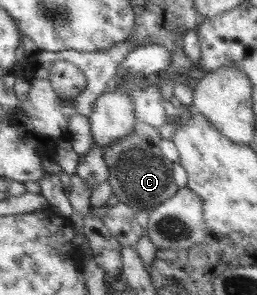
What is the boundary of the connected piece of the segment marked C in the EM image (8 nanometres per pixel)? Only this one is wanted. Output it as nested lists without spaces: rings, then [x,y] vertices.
[[[136,121],[131,134],[114,140],[104,150],[105,162],[110,169],[106,181],[111,185],[112,194],[128,206],[143,206],[151,210],[153,206],[171,198],[179,189],[171,172],[175,163],[163,156],[159,148],[161,139],[158,127]]]

